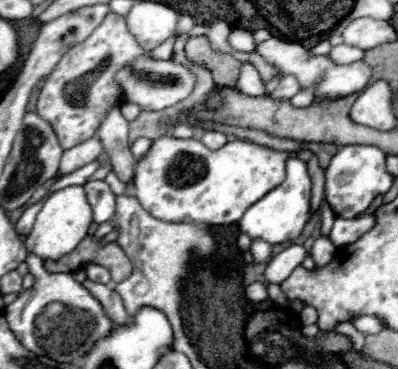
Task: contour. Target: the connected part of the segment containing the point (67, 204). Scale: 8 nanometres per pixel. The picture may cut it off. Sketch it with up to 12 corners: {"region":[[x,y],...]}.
{"region":[[83,186],[43,202],[25,240],[57,260],[87,236],[93,210]]}

